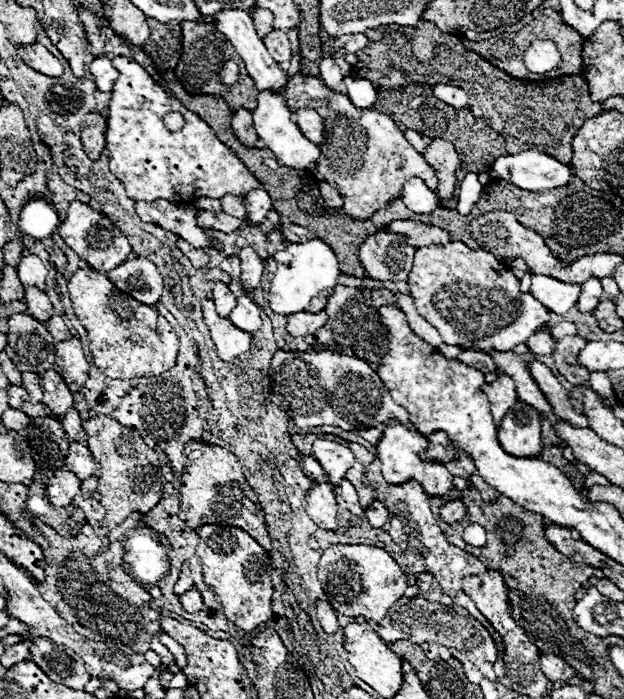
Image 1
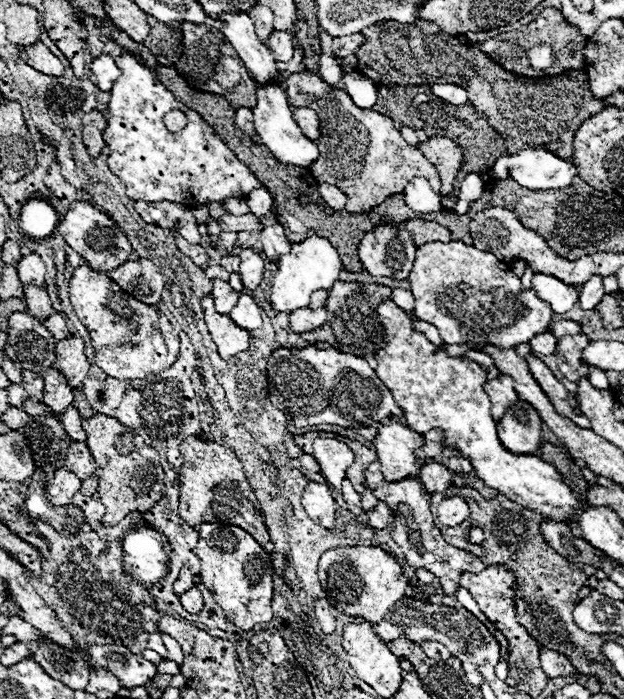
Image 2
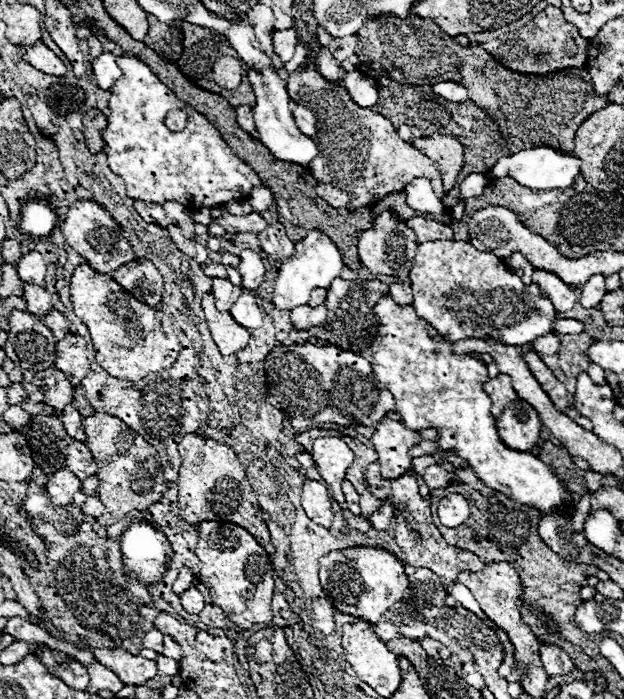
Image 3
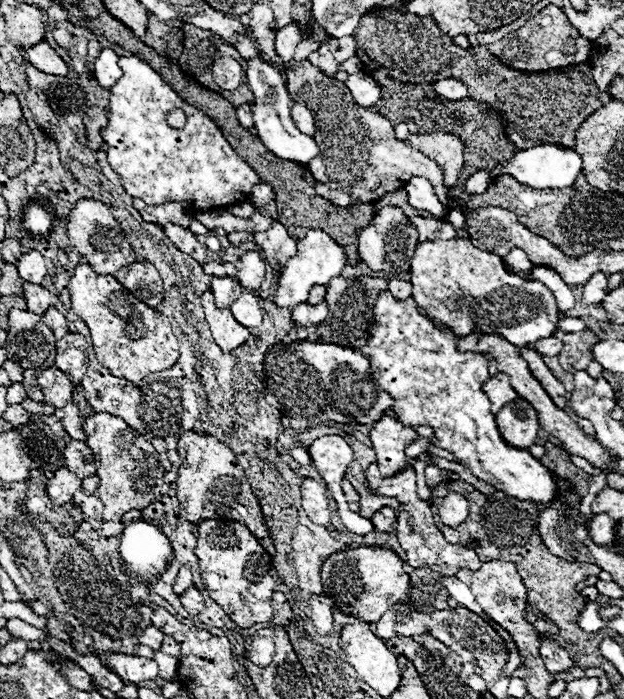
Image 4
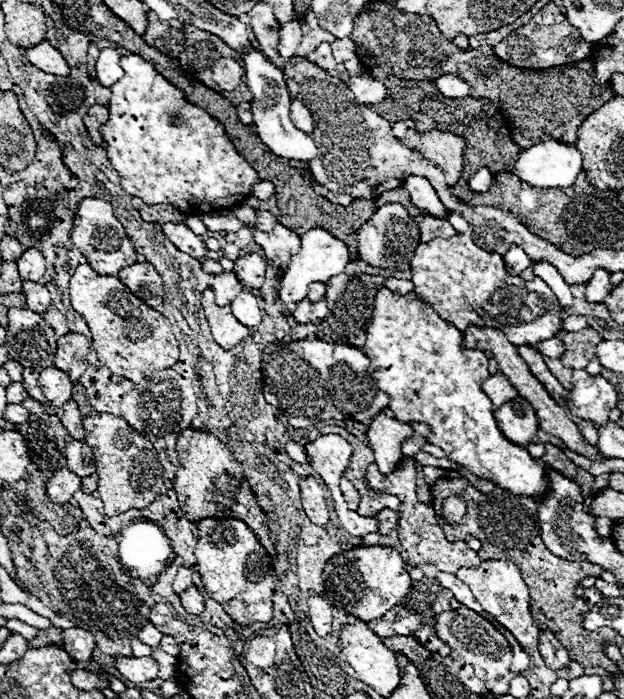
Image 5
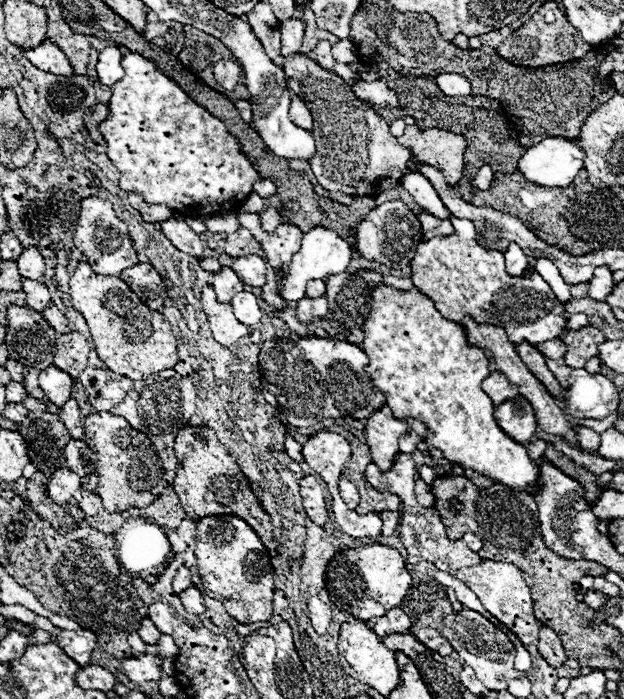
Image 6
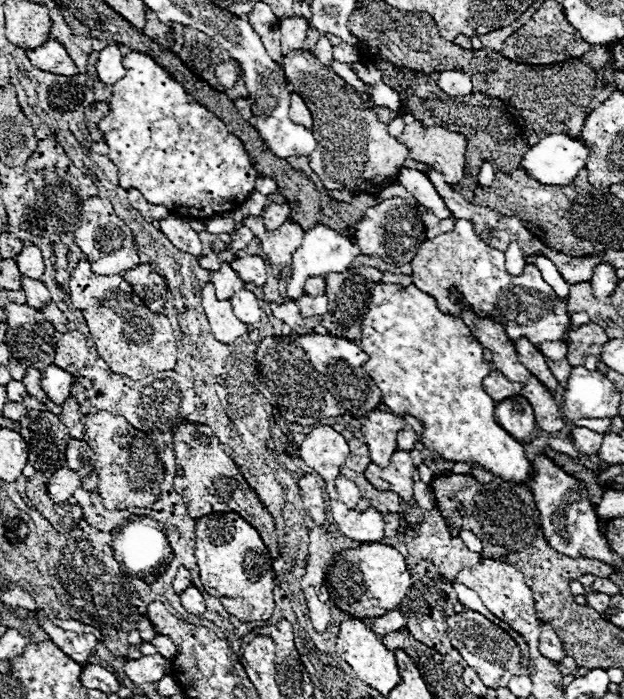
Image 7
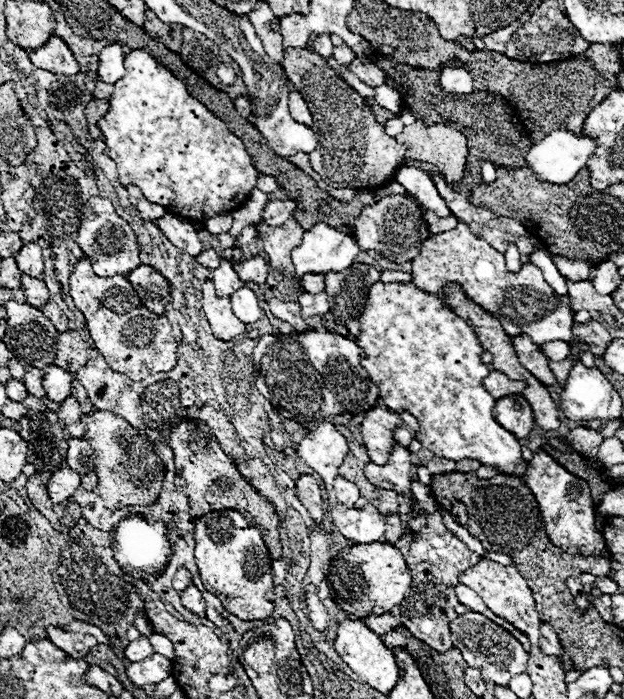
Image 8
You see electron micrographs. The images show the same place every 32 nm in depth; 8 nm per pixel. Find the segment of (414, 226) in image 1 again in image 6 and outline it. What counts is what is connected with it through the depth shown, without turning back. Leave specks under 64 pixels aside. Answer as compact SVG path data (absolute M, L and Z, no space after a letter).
M418 214L420 226L422 226L422 236L424 240L432 240L436 236L450 236L454 232L450 220L440 220L432 214Z

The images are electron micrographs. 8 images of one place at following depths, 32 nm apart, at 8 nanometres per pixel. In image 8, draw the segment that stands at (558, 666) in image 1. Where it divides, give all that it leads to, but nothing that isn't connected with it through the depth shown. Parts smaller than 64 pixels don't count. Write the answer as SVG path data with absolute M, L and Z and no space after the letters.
M544 622L540 626L540 650L546 654L546 656L556 656L556 658L562 658L562 646L560 646L560 640L558 640L558 634L552 630L552 626L548 622Z

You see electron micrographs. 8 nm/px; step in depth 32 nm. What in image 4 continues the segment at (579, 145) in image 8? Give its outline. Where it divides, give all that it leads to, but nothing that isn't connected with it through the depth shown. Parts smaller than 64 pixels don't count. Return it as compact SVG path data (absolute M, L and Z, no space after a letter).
M542 144L542 146L528 148L528 150L520 150L510 160L502 160L492 170L492 176L510 174L520 184L526 184L526 186L536 188L536 190L546 190L546 188L568 188L568 186L572 186L580 172L582 172L582 158L574 150L564 150L564 148L554 146L554 144Z

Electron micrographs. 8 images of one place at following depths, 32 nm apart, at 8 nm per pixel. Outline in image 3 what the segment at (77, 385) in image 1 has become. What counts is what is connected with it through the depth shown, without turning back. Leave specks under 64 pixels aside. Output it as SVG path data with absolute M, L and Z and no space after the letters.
M68 334L64 340L58 340L54 368L60 368L74 388L80 386L90 368L86 358L86 340L78 334Z

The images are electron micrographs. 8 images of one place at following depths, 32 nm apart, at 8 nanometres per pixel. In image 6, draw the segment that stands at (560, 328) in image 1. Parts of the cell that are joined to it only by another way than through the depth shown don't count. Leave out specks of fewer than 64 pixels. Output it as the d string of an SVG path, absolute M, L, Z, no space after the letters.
M570 314L566 318L566 330L574 330L576 332L576 330L580 330L584 326L588 326L588 318L584 314Z

